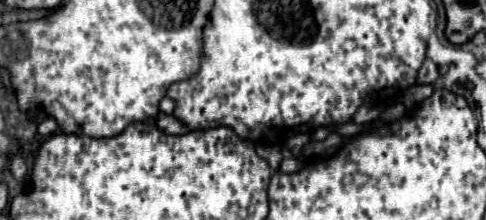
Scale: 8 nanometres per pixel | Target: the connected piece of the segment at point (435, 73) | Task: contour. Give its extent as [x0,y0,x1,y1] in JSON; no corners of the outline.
[417,58,439,84]

